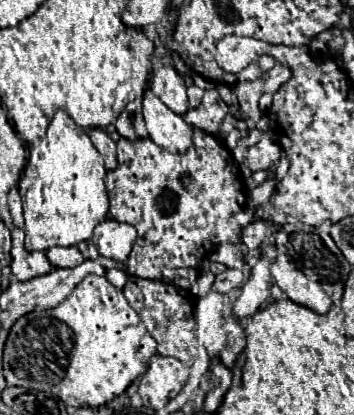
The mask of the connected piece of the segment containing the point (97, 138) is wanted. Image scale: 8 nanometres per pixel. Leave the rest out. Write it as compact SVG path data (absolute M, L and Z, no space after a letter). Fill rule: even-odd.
M94 128L88 132L90 136L90 142L92 146L100 152L100 156L104 156L106 160L106 170L114 170L118 164L116 164L116 144L100 130L100 128Z

